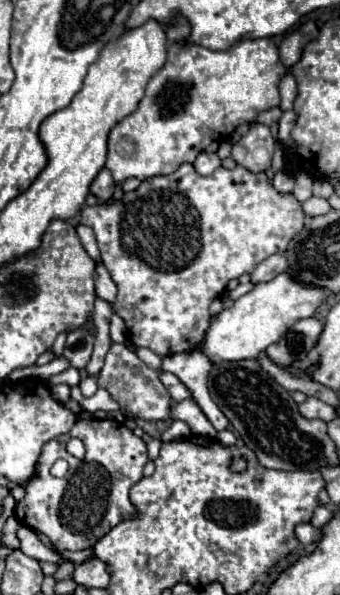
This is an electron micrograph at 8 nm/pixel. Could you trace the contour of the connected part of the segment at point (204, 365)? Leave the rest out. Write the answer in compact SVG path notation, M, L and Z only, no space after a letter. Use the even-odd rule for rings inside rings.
M200 350L166 356L162 360L162 366L160 366L162 372L176 374L190 388L194 400L198 402L198 406L202 408L202 412L206 414L206 418L220 432L220 430L226 430L228 428L228 418L222 414L222 410L210 398L208 384L206 384L208 382L210 368L212 368L210 360L206 360L206 356L202 356Z

